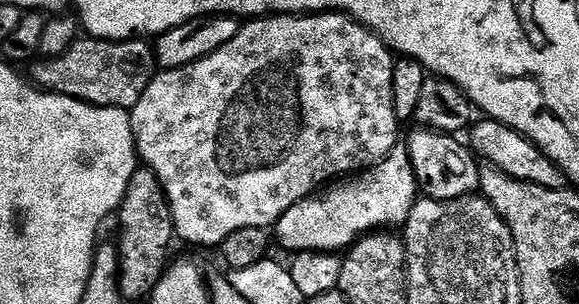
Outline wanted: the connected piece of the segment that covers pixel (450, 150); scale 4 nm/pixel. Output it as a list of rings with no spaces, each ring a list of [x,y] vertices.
[[[415,128],[415,131],[405,138],[409,160],[413,164],[413,172],[422,197],[433,200],[457,200],[470,198],[479,190],[480,163],[476,155],[464,143],[463,147],[459,141],[458,137],[450,134],[439,134],[435,130],[422,128]]]

